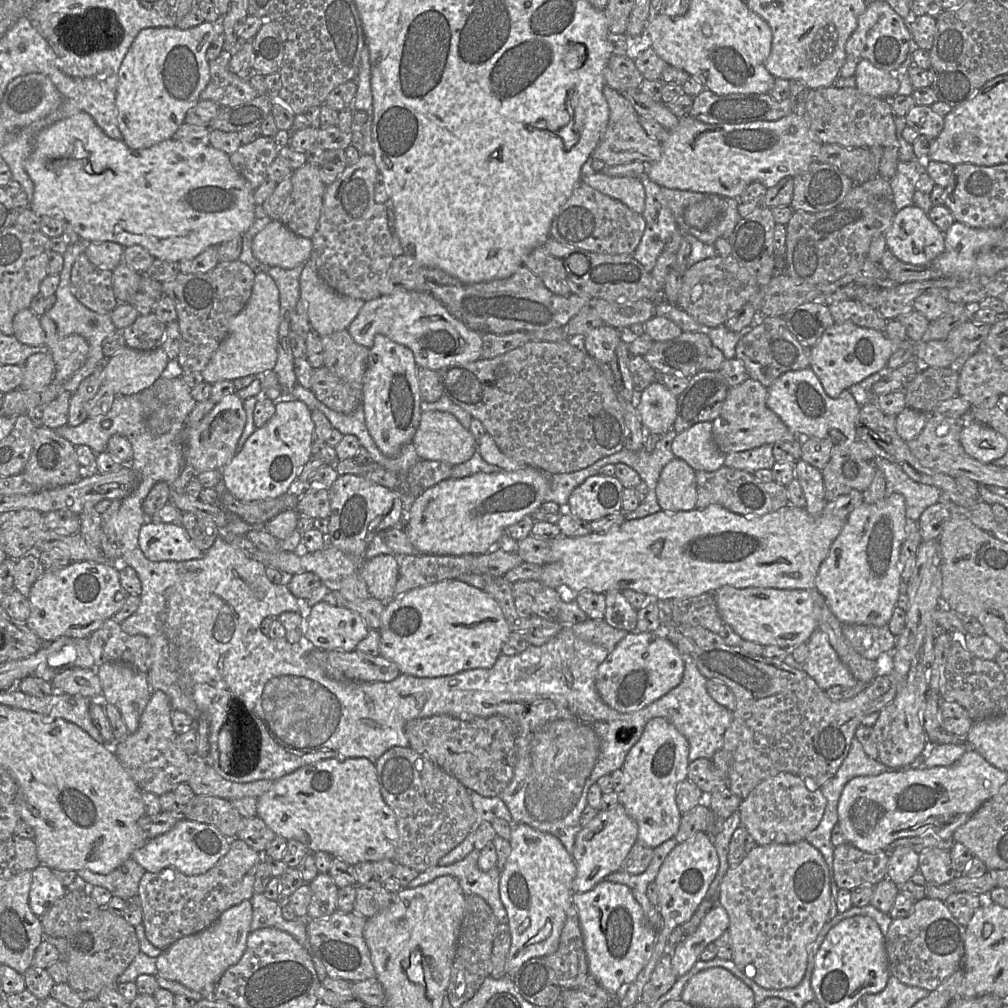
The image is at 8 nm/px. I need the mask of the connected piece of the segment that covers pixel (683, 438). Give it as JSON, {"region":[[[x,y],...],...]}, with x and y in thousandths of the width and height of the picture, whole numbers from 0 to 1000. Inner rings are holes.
{"region":[[[705,419],[690,420],[672,431],[666,443],[670,454],[680,457],[689,467],[706,468],[718,461],[719,450],[707,437]]]}

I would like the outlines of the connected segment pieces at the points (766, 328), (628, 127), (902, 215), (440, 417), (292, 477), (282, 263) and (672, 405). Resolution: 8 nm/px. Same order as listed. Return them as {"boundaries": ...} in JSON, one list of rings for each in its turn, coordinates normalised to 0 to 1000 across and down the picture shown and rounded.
{"boundaries":[[[[758,313],[751,322],[738,327],[730,342],[729,351],[729,355],[735,358],[743,374],[762,385],[777,370],[803,365],[805,344],[791,337],[777,314]]],[[[602,84],[598,87],[598,94],[604,106],[604,118],[595,140],[585,155],[598,160],[603,166],[627,160],[640,163],[652,160],[657,153],[657,142],[640,131],[625,101],[615,91]]],[[[909,203],[889,209],[885,223],[877,231],[881,246],[895,260],[922,264],[938,246],[938,234],[922,216],[921,211]]],[[[434,407],[419,408],[416,423],[408,439],[418,455],[438,457],[448,462],[465,456],[473,445],[473,438],[466,427],[460,425],[447,410]]],[[[279,392],[278,397],[272,398],[274,408],[272,412],[259,425],[253,428],[244,437],[238,448],[234,449],[229,457],[220,465],[220,477],[224,485],[233,494],[241,498],[261,497],[275,494],[292,483],[297,470],[310,451],[312,437],[312,419],[306,403],[290,392]]],[[[270,218],[253,233],[250,250],[255,258],[267,265],[290,267],[309,256],[310,240],[294,233],[278,218]]],[[[650,376],[633,392],[630,402],[642,429],[659,433],[668,426],[672,393],[666,390],[655,376]]]]}

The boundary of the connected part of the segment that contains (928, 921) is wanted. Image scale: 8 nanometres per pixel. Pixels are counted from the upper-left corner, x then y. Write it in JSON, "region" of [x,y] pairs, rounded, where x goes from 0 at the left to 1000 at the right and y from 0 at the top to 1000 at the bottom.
{"region":[[[919,890],[908,894],[901,909],[885,913],[878,930],[883,966],[901,978],[913,979],[923,984],[927,983],[945,965],[954,960],[957,946],[957,927],[958,921],[946,911],[937,894]]]}

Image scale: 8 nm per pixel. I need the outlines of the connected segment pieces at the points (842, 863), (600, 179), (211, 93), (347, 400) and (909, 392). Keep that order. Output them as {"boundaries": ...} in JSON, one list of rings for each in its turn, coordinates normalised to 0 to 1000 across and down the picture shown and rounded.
{"boundaries":[[[[839,835],[827,841],[827,871],[833,882],[868,879],[880,870],[880,843],[858,845]]],[[[599,171],[578,174],[576,180],[587,187],[616,199],[627,209],[637,212],[640,206],[640,188],[631,176],[605,175]]],[[[221,50],[208,63],[208,80],[198,93],[198,99],[210,99],[218,105],[235,104],[256,95],[247,79],[239,78],[229,71],[230,55]]],[[[322,363],[311,366],[309,388],[316,398],[335,410],[347,411],[360,401],[360,388],[350,386]]],[[[917,364],[898,384],[899,402],[921,412],[936,398],[950,391],[951,368]]]]}

